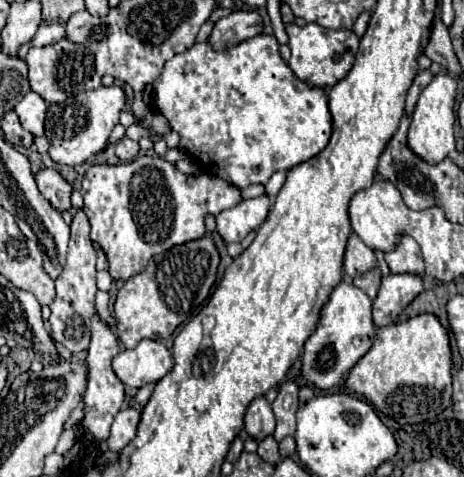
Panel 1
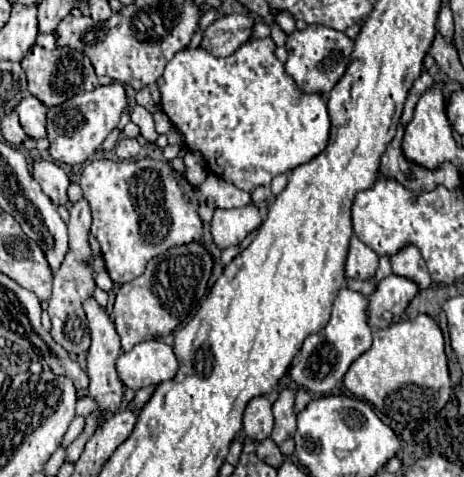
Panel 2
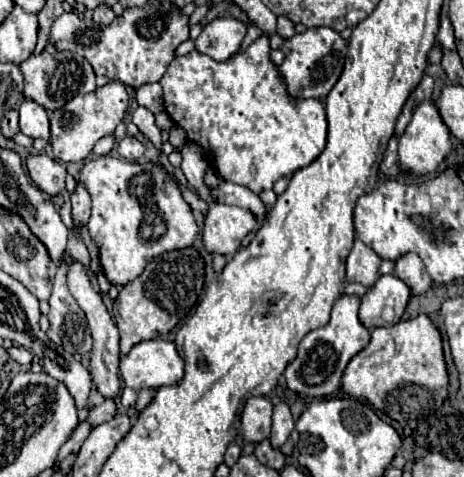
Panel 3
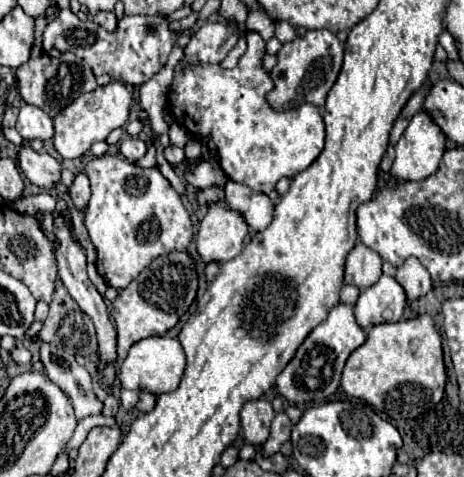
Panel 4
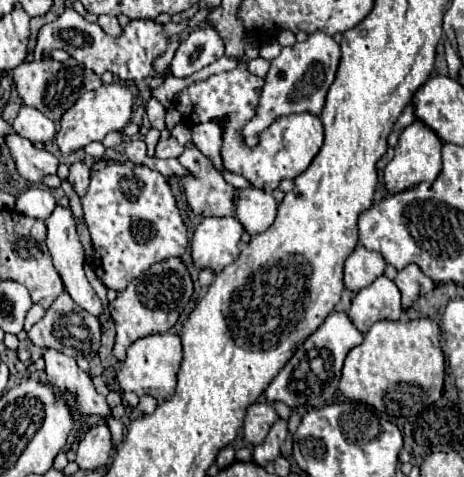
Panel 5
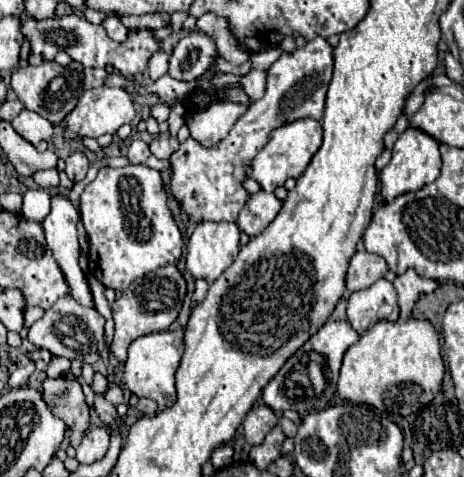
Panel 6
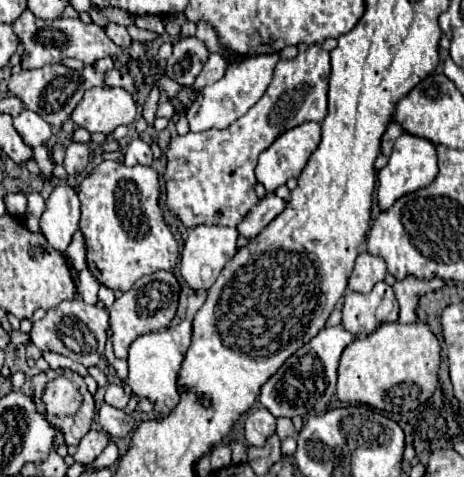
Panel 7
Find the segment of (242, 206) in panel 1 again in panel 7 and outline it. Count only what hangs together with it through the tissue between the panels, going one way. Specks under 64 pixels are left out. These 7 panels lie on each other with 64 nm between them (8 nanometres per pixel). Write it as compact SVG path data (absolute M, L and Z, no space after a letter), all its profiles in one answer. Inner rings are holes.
M196 226L188 234L180 256L180 274L196 294L208 290L216 282L224 264L236 254L236 238L238 230L228 226Z

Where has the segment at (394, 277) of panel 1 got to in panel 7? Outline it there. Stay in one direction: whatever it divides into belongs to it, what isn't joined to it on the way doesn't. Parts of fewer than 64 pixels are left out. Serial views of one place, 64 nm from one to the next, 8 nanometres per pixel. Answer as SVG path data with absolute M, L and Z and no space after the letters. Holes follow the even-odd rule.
M378 282L372 292L360 294L360 292L348 292L344 296L342 306L342 326L354 334L354 338L366 338L370 336L382 322L378 320L376 312L384 300L394 302L394 312L386 320L396 318L396 298L394 290L386 282Z

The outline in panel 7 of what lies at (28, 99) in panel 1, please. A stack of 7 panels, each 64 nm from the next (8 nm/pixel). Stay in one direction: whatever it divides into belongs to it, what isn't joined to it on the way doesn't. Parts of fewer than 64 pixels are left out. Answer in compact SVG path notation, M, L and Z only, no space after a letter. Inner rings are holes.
M24 110L20 116L14 118L14 128L30 148L46 144L48 138L52 136L50 124L42 120L36 112L30 112L30 110Z

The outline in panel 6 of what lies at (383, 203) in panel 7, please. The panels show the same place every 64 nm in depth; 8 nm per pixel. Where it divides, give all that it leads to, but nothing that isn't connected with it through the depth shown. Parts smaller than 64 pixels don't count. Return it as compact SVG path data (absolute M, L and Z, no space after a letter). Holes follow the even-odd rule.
M408 128L404 134L398 136L394 150L392 150L392 160L380 172L382 200L392 202L396 196L400 196L404 192L420 190L424 184L430 184L432 180L436 180L440 176L440 166L442 166L442 160L440 160L440 152L438 152L438 142L432 136L428 136L416 128Z

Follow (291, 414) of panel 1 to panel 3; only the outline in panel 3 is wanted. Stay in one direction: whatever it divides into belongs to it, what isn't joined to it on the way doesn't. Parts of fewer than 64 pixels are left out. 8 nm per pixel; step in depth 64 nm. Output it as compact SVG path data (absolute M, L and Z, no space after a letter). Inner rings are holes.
M280 402L274 408L274 416L272 416L272 434L270 434L272 448L280 448L288 440L292 428L294 428L294 420L288 410L288 404Z

